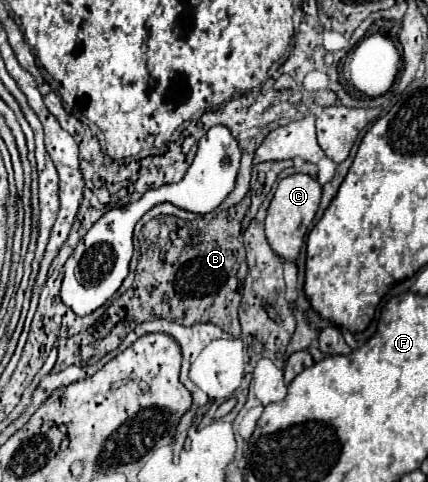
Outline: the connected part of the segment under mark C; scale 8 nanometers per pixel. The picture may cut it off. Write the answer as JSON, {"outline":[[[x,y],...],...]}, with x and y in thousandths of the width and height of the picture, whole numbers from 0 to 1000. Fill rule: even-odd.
{"outline":[[[685,361],[685,365],[671,365],[652,378],[647,398],[643,398],[643,407],[629,423],[629,436],[624,436],[619,490],[624,490],[633,519],[643,519],[643,527],[652,527],[657,544],[694,544],[699,519],[713,502],[717,473],[745,432],[745,415],[750,415],[750,386],[727,365]]]}

